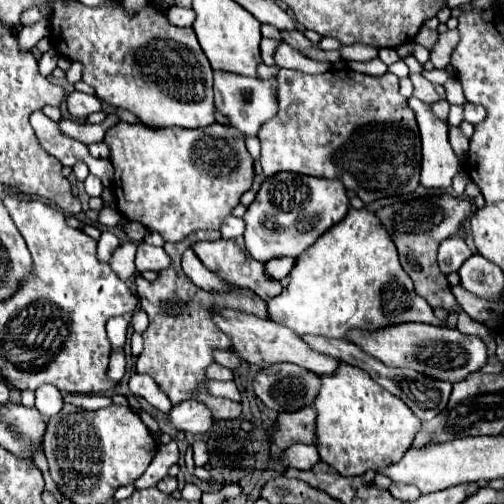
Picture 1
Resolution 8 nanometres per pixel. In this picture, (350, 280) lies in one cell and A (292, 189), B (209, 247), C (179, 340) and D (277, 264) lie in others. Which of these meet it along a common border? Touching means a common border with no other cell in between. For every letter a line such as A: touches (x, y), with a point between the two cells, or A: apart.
A: touches (323, 232)
B: touches (278, 293)
C: touches (266, 309)
D: touches (290, 270)

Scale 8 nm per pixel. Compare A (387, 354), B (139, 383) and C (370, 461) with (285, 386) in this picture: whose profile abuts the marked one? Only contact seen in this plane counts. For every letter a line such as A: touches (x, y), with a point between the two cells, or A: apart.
A: apart
B: apart
C: touches (319, 391)

